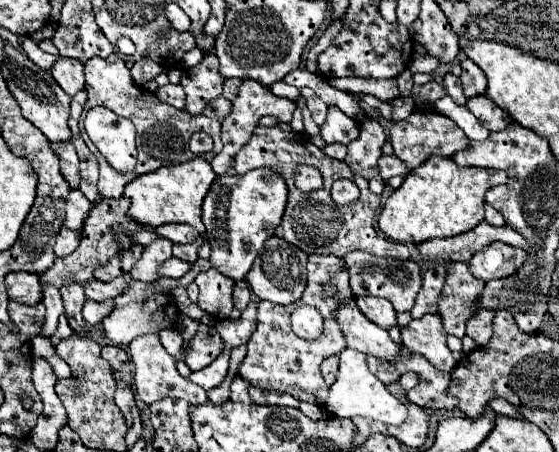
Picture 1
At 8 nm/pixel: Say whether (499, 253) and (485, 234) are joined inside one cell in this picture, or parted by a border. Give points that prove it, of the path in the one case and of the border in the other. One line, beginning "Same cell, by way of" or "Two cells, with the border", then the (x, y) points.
Two cells, with the border (468, 263), (474, 254), (481, 252), (496, 242), (520, 247), (527, 251)

